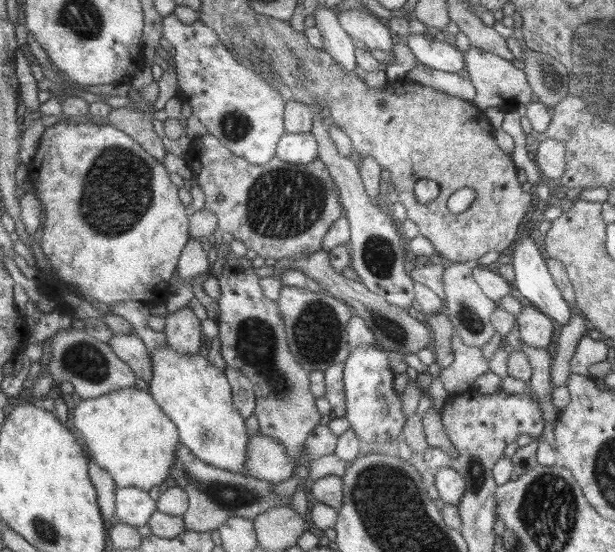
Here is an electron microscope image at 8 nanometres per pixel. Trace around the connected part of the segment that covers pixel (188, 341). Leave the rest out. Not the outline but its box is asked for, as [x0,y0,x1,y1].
[163,306,204,355]

